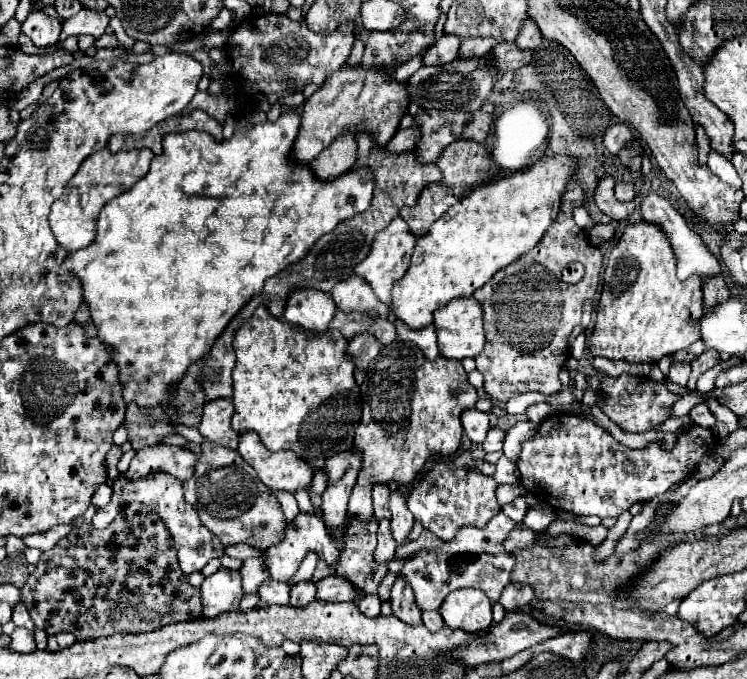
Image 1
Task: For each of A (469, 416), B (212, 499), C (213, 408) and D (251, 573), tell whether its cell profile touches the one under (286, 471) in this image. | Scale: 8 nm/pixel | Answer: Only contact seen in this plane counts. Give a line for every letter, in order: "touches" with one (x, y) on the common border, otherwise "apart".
A: apart
B: touches (261, 481)
C: touches (237, 441)
D: apart

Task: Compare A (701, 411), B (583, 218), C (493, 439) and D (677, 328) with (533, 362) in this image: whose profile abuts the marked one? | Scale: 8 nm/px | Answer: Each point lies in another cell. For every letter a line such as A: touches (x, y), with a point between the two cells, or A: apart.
A: apart
B: touches (575, 221)
C: apart
D: touches (599, 287)

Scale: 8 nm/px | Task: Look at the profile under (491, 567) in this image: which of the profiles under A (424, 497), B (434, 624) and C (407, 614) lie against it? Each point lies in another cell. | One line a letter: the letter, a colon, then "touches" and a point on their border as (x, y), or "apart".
A: touches (473, 526)
B: touches (429, 610)
C: touches (412, 589)

